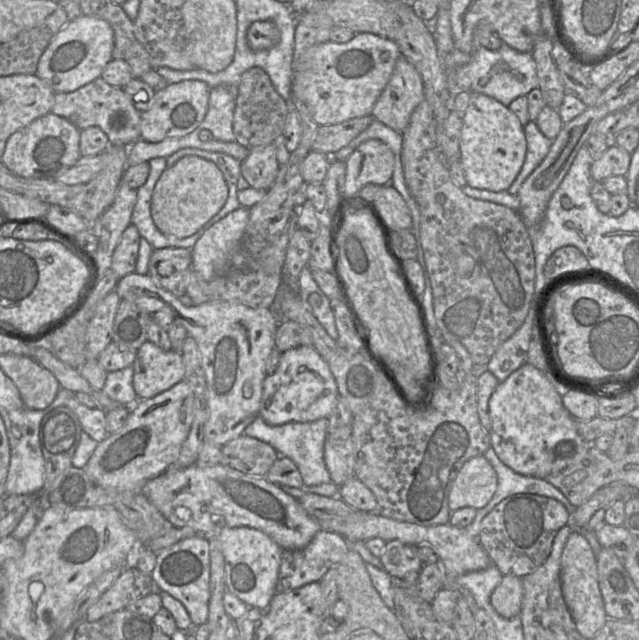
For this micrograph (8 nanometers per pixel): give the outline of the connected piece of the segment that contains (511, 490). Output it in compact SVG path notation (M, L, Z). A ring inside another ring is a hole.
M489 447L484 457L491 463L498 476L497 490L492 499L483 508L477 510L472 523L465 527L470 536L479 541L479 532L483 518L503 499L519 493L530 493L549 498L554 498L561 502L569 511L570 515L575 508L567 497L555 486L543 478L526 476L515 472L506 466L497 456L493 447Z

